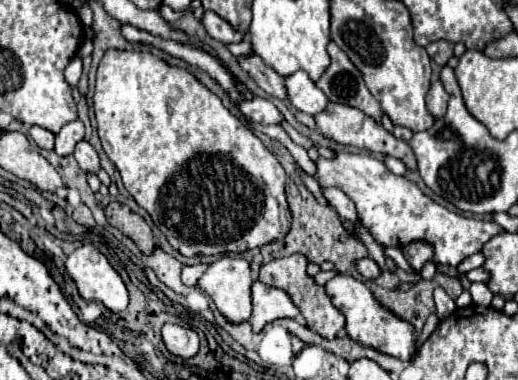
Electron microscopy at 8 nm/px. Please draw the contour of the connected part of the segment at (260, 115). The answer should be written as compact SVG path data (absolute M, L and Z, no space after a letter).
M254 97L252 101L236 101L236 107L246 117L250 117L252 121L256 121L260 125L274 125L274 123L282 123L284 121L282 113L268 99Z

